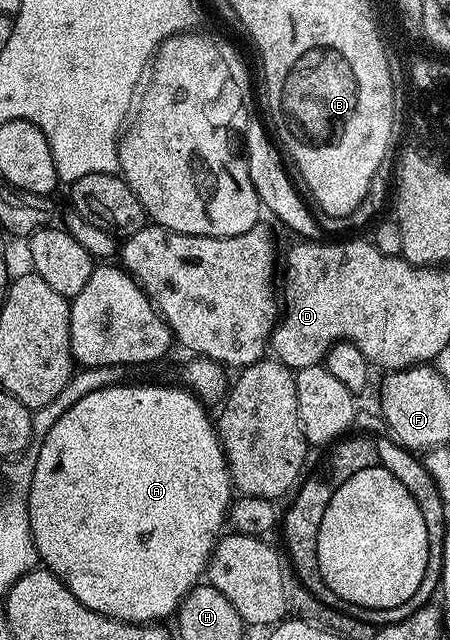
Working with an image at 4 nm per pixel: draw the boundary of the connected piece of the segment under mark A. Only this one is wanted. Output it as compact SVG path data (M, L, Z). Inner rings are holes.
M119 383L86 394L85 398L58 418L41 446L36 469L33 470L31 488L26 492L26 504L32 540L42 567L54 574L77 598L77 602L97 614L124 620L127 624L154 624L163 622L166 616L174 617L179 611L180 602L186 598L187 591L204 579L207 564L211 561L211 551L224 531L225 521L229 516L233 485L219 441L216 421L207 417L208 409L203 401L182 386L170 388L167 384L131 383Z

